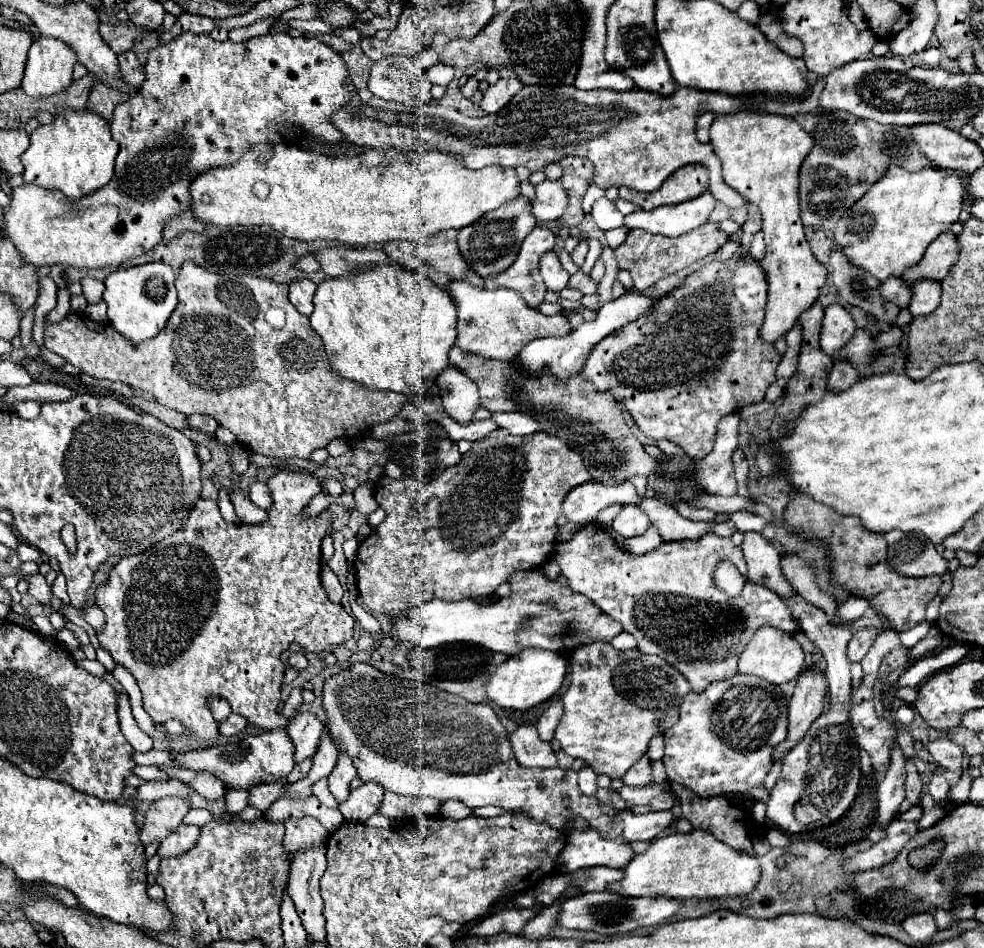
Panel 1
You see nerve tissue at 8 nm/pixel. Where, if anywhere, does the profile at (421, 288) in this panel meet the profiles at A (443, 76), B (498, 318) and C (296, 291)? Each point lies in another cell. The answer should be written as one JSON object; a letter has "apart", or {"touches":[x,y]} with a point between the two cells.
{"A":"apart","B":{"touches":[456,314]},"C":{"touches":[312,301]}}

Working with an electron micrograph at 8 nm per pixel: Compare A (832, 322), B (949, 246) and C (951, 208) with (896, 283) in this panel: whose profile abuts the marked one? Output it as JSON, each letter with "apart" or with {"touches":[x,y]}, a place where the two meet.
{"A":"apart","B":{"touches":[905,283]},"C":{"touches":[890,276]}}

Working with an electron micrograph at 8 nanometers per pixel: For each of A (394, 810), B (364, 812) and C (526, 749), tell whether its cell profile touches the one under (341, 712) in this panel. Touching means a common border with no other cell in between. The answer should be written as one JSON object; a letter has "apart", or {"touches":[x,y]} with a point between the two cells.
{"A":{"touches":[396,792]},"B":{"touches":[376,783]},"C":{"touches":[522,764]}}

